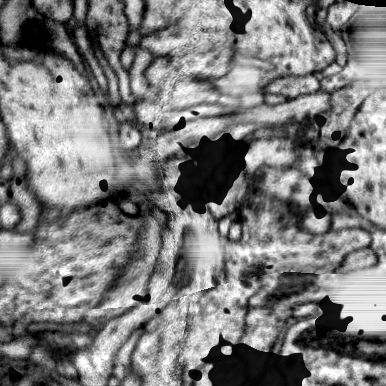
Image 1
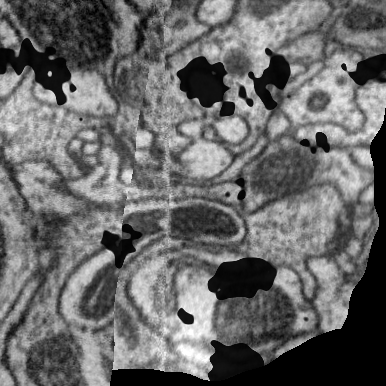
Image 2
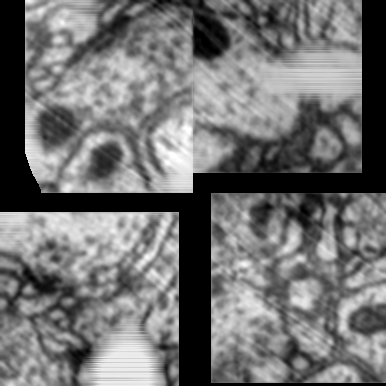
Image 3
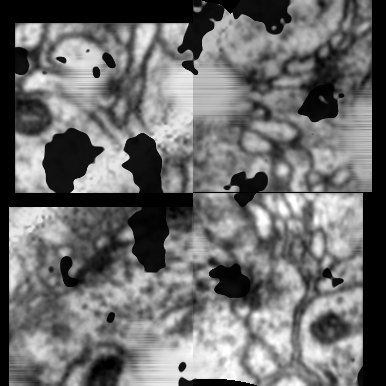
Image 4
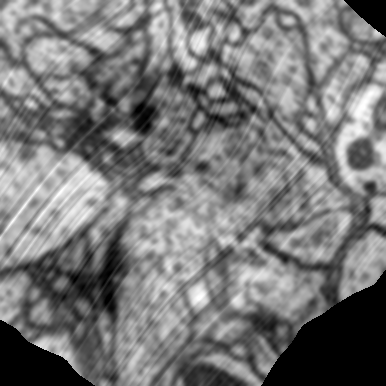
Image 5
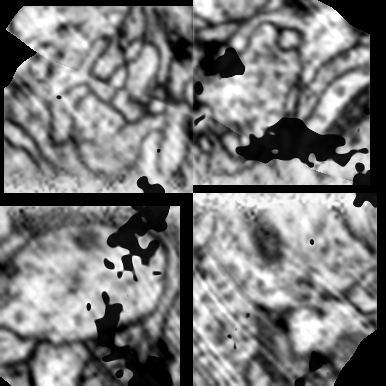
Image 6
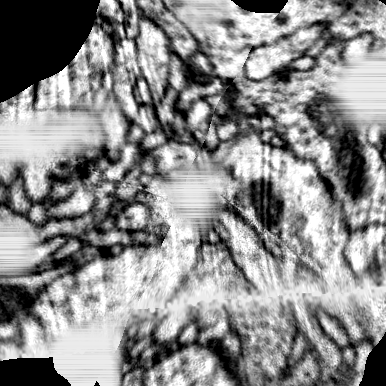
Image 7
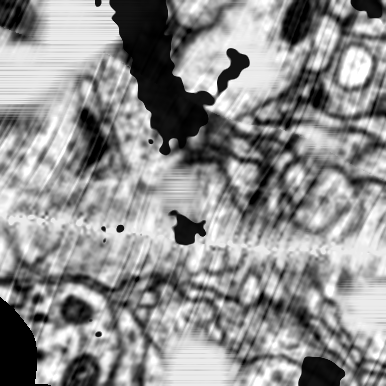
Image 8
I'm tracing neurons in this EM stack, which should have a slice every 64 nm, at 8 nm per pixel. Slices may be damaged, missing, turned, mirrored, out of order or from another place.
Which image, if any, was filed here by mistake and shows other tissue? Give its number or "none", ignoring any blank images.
2

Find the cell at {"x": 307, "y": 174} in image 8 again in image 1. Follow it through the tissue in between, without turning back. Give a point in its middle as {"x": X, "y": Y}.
{"x": 158, "y": 70}

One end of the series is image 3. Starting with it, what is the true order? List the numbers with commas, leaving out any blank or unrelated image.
3, 4, 8, 5, 6, 1, 7

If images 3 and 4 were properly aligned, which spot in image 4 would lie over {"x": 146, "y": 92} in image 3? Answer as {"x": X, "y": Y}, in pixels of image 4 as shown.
{"x": 144, "y": 310}

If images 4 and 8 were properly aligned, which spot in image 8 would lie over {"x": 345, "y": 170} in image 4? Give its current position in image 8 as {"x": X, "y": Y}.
{"x": 215, "y": 329}

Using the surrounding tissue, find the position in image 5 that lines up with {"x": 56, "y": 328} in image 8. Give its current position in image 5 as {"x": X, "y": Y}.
{"x": 385, "y": 162}

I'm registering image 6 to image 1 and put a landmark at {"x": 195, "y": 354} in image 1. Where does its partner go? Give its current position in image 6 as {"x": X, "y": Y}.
{"x": 343, "y": 295}

